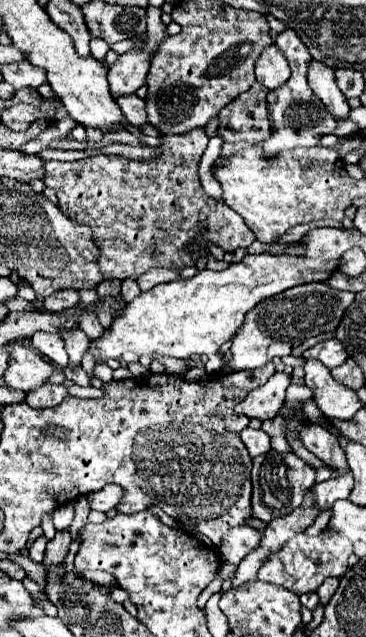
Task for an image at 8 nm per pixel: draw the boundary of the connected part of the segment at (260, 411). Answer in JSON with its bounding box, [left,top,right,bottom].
[235,373,289,419]

